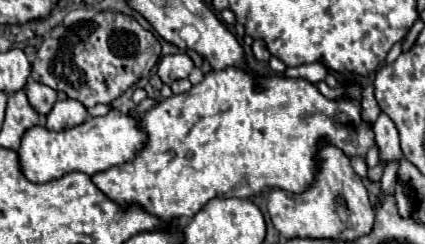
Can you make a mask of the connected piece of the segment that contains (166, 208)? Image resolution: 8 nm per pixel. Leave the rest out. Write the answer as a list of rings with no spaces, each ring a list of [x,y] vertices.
[[[223,68],[223,70],[213,70],[211,74],[207,74],[199,84],[195,84],[189,92],[183,92],[179,96],[171,96],[167,100],[161,100],[153,110],[145,112],[143,114],[143,128],[147,130],[147,136],[149,136],[149,142],[145,146],[143,152],[137,154],[137,158],[133,162],[127,162],[127,164],[121,164],[121,166],[113,166],[105,172],[99,172],[93,176],[93,182],[111,198],[115,200],[117,204],[121,206],[127,206],[127,204],[139,204],[143,206],[147,212],[163,218],[163,220],[171,220],[171,218],[193,218],[211,198],[251,198],[251,196],[257,196],[261,194],[263,190],[267,188],[281,188],[281,190],[287,190],[287,192],[295,192],[295,194],[301,194],[305,192],[313,180],[315,180],[315,174],[317,174],[317,168],[319,168],[319,158],[317,158],[317,152],[319,152],[319,146],[323,142],[329,142],[333,146],[337,146],[339,150],[343,150],[345,156],[363,156],[367,154],[367,150],[375,144],[375,136],[373,136],[373,124],[365,122],[361,118],[361,96],[363,96],[363,88],[359,84],[349,84],[345,86],[345,94],[343,98],[339,100],[329,100],[325,98],[319,88],[315,84],[311,84],[309,80],[305,78],[287,78],[287,76],[255,76],[253,72],[245,70],[245,68]]]

